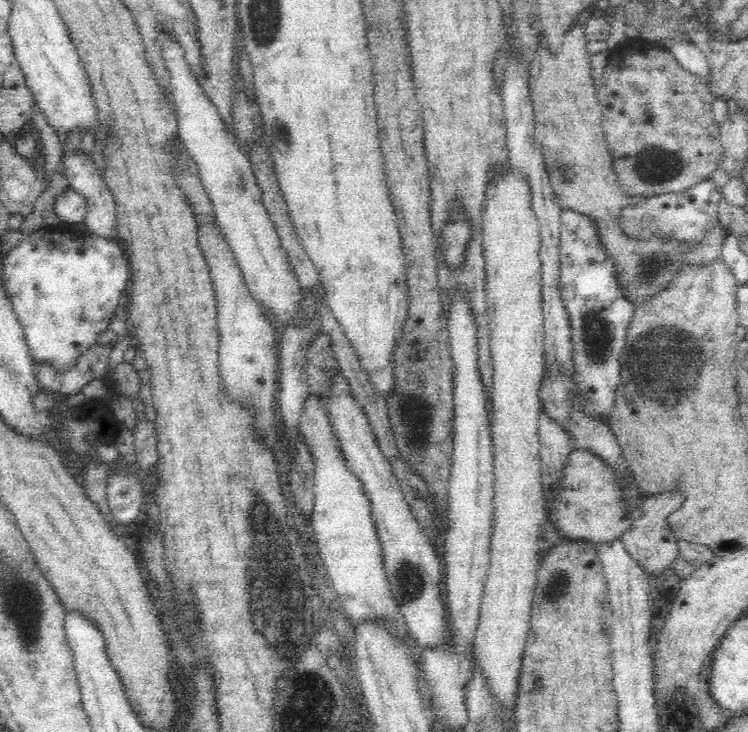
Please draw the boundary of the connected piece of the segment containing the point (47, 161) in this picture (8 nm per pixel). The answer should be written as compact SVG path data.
M35 102L32 104L32 108L34 108L34 112L32 112L30 120L33 123L35 131L40 135L42 154L44 154L44 163L40 176L48 182L56 172L60 158L62 158L63 141L54 134L54 130L50 126L46 126L46 120L40 114L40 110L36 108Z

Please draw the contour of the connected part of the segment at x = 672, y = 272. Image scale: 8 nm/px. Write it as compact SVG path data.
M574 25L556 56L541 51L528 64L529 97L534 123L534 140L543 155L549 183L561 210L573 210L588 218L594 227L598 247L604 258L612 261L612 277L616 291L632 306L640 306L666 290L673 280L692 264L691 256L699 252L699 246L712 237L723 246L728 231L720 223L717 210L694 236L678 238L673 228L664 232L639 234L625 228L625 214L645 205L646 197L626 194L620 186L613 167L611 153L607 150L601 125L600 107L594 93L589 70L587 43L582 26Z

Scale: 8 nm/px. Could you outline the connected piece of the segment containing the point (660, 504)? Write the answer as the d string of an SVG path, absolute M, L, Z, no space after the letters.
M660 494L660 496L646 496L644 499L644 514L633 524L633 529L622 534L617 540L622 543L626 555L635 563L635 566L650 580L654 580L666 569L670 568L678 555L676 538L667 533L666 516L673 512L682 503L683 498L678 494Z

